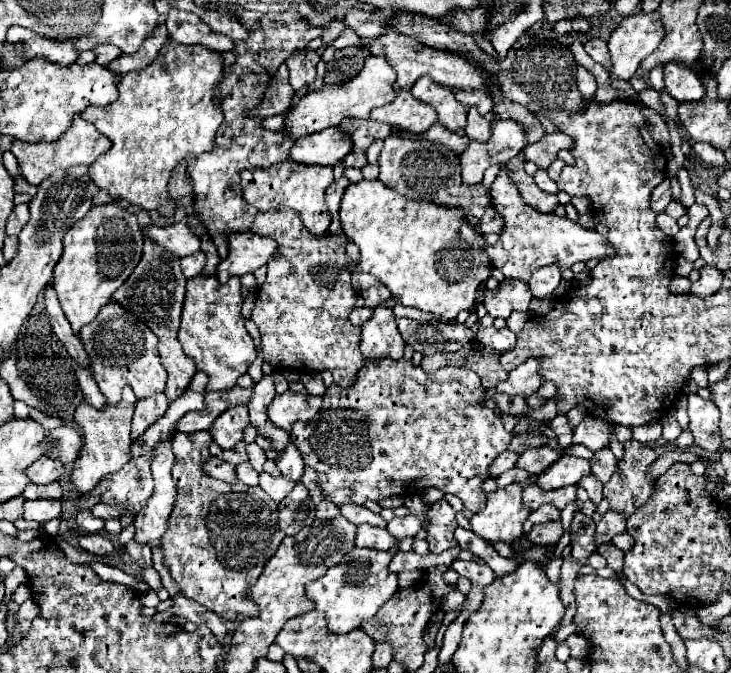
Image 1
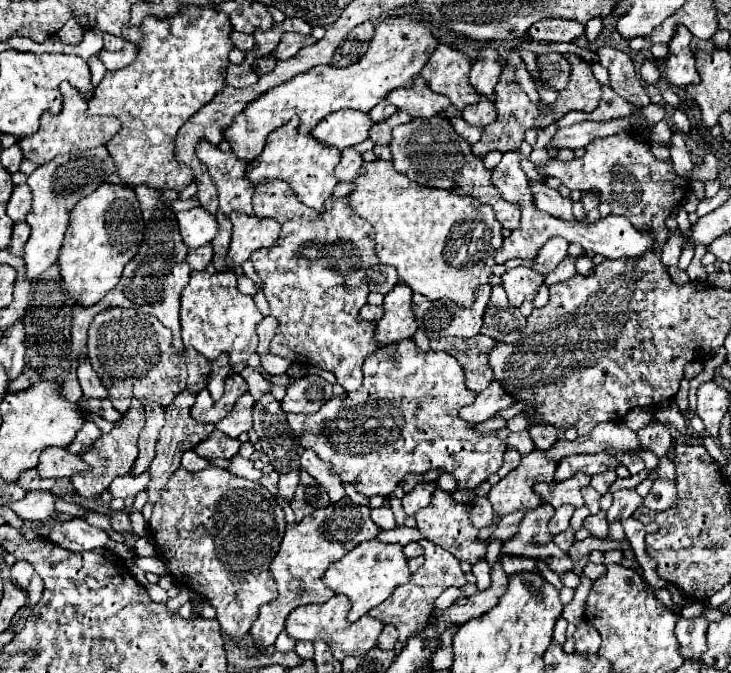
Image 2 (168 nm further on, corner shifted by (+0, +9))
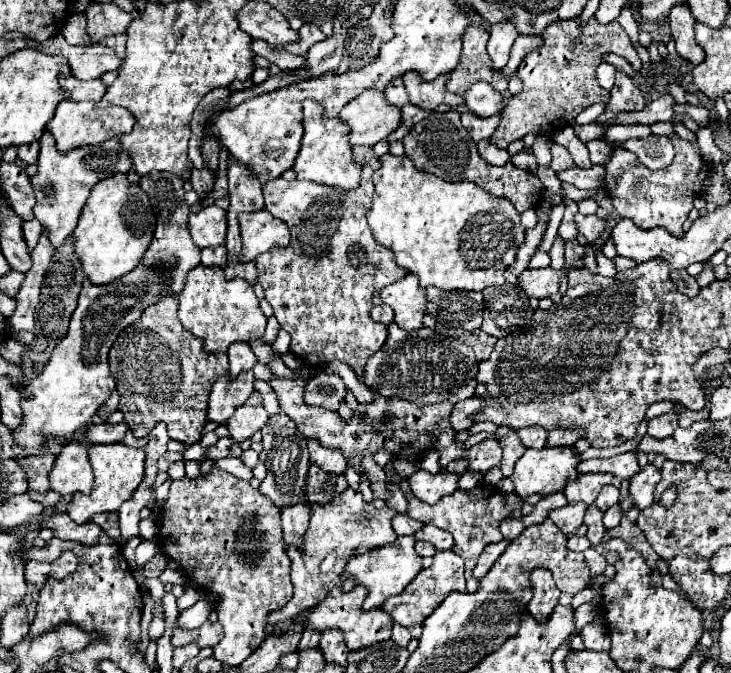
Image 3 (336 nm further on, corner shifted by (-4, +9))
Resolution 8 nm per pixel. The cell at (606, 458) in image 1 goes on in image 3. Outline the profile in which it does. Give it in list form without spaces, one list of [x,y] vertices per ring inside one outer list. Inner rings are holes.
[[[604,485],[604,489],[600,491],[600,495],[596,497],[596,505],[606,511],[610,505],[616,505],[620,501],[620,489],[614,487],[614,485]]]

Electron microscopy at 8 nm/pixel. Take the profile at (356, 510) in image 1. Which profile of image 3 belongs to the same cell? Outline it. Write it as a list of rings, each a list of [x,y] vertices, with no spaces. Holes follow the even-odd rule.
[[[396,515],[392,519],[392,527],[396,531],[396,535],[412,535],[416,533],[416,529],[420,529],[420,521],[414,521],[410,515]]]

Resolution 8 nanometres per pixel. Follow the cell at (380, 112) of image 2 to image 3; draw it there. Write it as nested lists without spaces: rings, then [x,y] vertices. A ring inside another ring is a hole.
[[[392,81],[392,85],[388,85],[388,89],[384,91],[386,101],[394,107],[404,107],[408,103],[408,95],[404,91],[404,83],[402,81]]]

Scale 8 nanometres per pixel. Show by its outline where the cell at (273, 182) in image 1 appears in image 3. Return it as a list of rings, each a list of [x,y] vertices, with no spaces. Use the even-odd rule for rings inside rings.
[[[304,101],[304,137],[300,145],[300,153],[292,165],[296,179],[300,181],[312,181],[320,185],[330,187],[342,187],[344,191],[352,191],[360,185],[360,165],[352,161],[352,147],[348,145],[348,129],[344,129],[344,123],[334,117],[326,119],[322,117],[322,109],[316,101]]]

